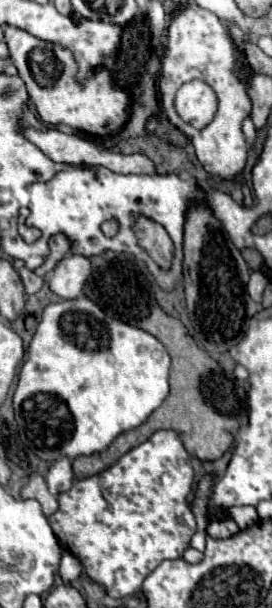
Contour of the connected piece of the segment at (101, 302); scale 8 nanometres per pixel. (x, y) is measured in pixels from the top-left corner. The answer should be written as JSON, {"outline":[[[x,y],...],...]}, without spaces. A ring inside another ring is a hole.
{"outline":[[[103,253],[93,271],[93,281],[91,281],[91,275],[87,279],[85,295],[89,299],[93,299],[107,315],[121,319],[123,323],[141,327],[143,331],[149,331],[153,337],[157,337],[165,345],[165,349],[171,355],[171,377],[169,377],[171,391],[167,395],[169,399],[165,399],[163,405],[157,411],[153,411],[151,417],[143,425],[139,425],[133,431],[121,433],[107,451],[95,453],[89,457],[77,457],[73,461],[73,471],[75,471],[77,479],[105,471],[117,459],[121,459],[121,455],[125,455],[125,451],[131,451],[133,447],[145,443],[145,439],[149,439],[149,435],[153,435],[153,431],[159,431],[159,429],[177,431],[185,449],[195,459],[199,459],[199,461],[219,459],[231,447],[233,437],[239,431],[241,417],[247,411],[247,401],[243,403],[245,393],[239,395],[235,381],[227,379],[221,365],[215,359],[211,359],[207,351],[197,347],[197,343],[189,337],[185,325],[179,319],[167,315],[157,305],[157,301],[151,293],[151,287],[145,279],[143,263],[135,261],[131,255]]]}

